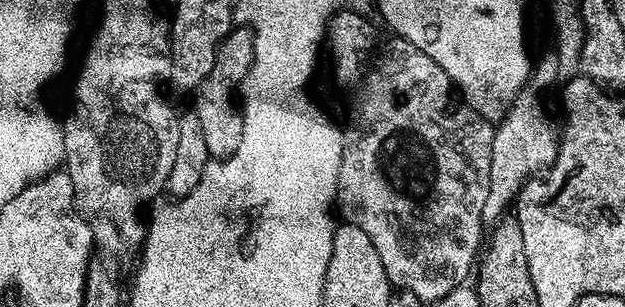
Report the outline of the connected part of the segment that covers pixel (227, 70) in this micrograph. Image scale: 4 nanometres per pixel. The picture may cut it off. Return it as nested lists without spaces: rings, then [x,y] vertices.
[[[245,30],[230,31],[218,46],[211,73],[204,78],[203,83],[192,95],[192,99],[194,99],[192,111],[199,118],[201,131],[204,132],[207,145],[207,153],[215,159],[227,159],[229,155],[236,153],[236,149],[244,137],[243,112],[240,110],[239,104],[238,107],[234,104],[234,91],[236,95],[246,74],[250,72],[250,66],[254,60],[253,48],[247,39],[248,35]]]

